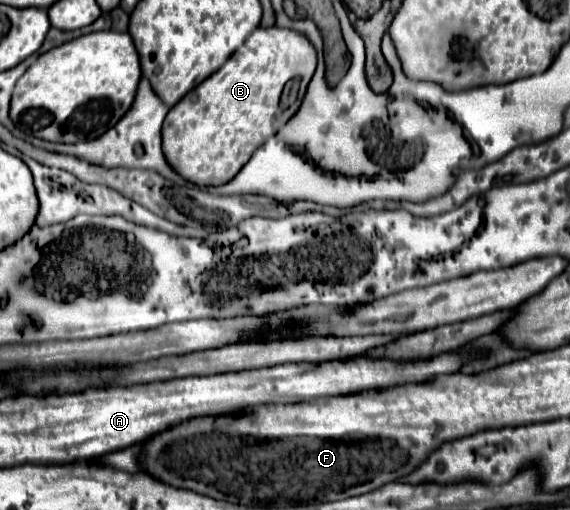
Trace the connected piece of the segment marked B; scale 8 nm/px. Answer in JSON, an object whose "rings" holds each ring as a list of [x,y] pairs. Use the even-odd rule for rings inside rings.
{"rings":[[[258,27],[224,67],[168,111],[162,125],[162,151],[166,161],[194,185],[216,187],[228,183],[252,153],[292,117],[294,107],[288,111],[278,109],[284,85],[300,77],[300,89],[306,89],[314,69],[316,51],[306,37],[290,29]]]}

